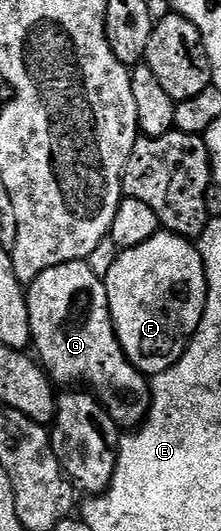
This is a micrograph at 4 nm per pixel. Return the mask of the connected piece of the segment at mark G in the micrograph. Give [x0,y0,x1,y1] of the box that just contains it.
[26,260,151,430]

